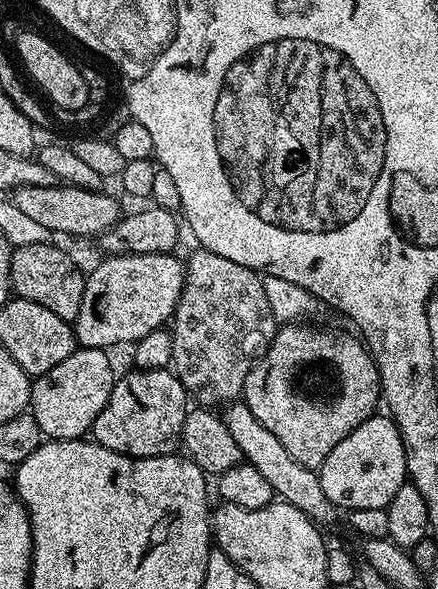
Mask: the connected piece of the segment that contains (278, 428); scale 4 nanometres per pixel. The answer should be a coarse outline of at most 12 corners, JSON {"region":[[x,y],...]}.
{"region":[[286,323],[244,403],[296,463],[375,416],[357,336]]}

